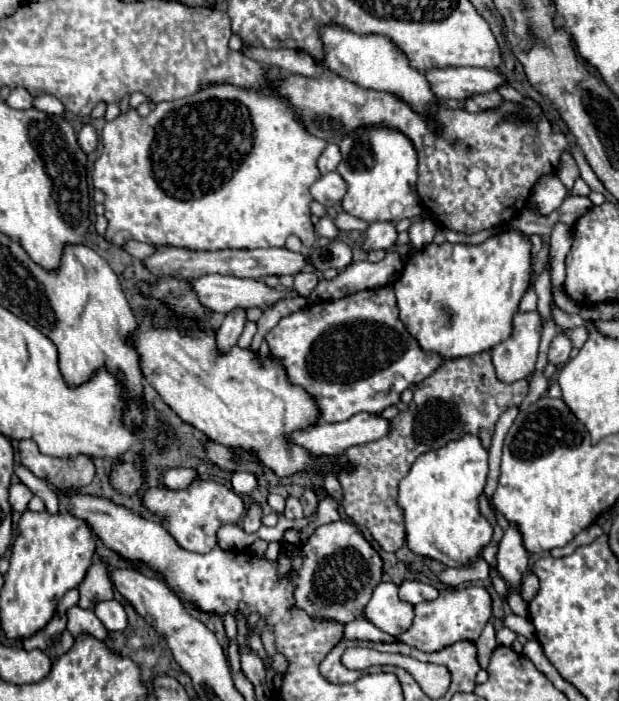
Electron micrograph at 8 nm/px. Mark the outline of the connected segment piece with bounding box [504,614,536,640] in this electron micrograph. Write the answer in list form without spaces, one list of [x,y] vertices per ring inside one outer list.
[[[510,614],[510,616],[506,616],[506,618],[504,618],[504,624],[506,624],[508,628],[512,628],[516,634],[526,636],[528,640],[532,640],[532,638],[536,636],[536,632],[534,632],[534,628],[532,628],[532,622],[530,622],[528,618],[524,618],[524,616]]]

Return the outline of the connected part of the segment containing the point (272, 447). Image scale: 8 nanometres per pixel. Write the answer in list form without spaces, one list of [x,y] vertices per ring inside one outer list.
[[[148,318],[138,322],[132,342],[140,354],[144,378],[184,422],[198,428],[204,436],[228,448],[256,452],[278,476],[290,476],[306,468],[334,472],[330,460],[312,458],[304,448],[286,442],[288,432],[316,422],[318,406],[308,392],[288,384],[284,368],[272,358],[260,366],[260,360],[250,350],[238,346],[228,354],[218,354],[212,332],[192,330],[178,334],[176,328],[154,328]]]

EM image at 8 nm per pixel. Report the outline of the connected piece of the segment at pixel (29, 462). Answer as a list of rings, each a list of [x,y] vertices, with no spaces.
[[[20,440],[18,454],[20,454],[20,462],[34,476],[50,482],[60,490],[84,488],[92,482],[96,472],[90,456],[84,456],[84,454],[76,454],[70,458],[46,456],[38,450],[38,446],[32,440]]]

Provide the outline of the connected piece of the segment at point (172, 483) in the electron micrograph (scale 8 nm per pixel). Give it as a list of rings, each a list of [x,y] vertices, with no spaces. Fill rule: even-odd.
[[[172,468],[164,476],[164,484],[170,490],[184,490],[198,478],[198,472],[194,468]]]

